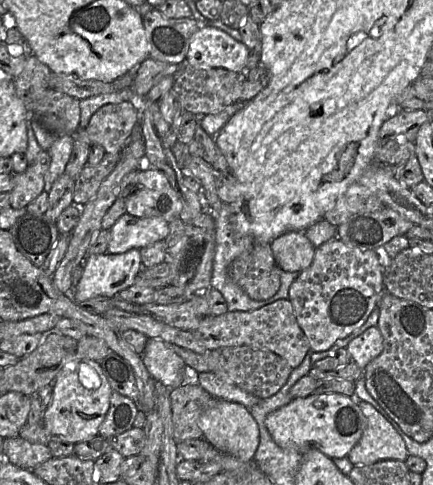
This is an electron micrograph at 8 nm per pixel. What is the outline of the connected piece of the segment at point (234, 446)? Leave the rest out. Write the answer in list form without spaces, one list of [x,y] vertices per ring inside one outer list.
[[[211,398],[210,406],[200,418],[199,427],[203,438],[221,453],[235,457],[241,461],[251,461],[259,444],[259,429],[250,412],[243,405],[223,399]]]

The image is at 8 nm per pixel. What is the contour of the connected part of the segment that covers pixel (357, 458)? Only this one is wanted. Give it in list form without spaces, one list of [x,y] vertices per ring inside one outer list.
[[[357,395],[349,398],[358,405],[366,419],[366,427],[355,446],[350,450],[347,458],[355,466],[370,465],[380,460],[405,461],[409,456],[405,443],[395,429],[384,419],[384,417],[369,403],[360,400]]]

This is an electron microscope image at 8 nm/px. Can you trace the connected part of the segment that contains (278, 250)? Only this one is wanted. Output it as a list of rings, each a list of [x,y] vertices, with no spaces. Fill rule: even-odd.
[[[288,231],[270,243],[278,266],[286,272],[301,272],[310,266],[315,247],[302,231]]]

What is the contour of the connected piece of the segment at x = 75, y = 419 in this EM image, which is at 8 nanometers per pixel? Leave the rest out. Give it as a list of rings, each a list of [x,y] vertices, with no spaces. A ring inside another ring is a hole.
[[[76,359],[67,362],[55,377],[52,399],[43,412],[43,423],[51,435],[57,435],[73,444],[99,435],[99,427],[110,406],[113,392],[99,362]]]

